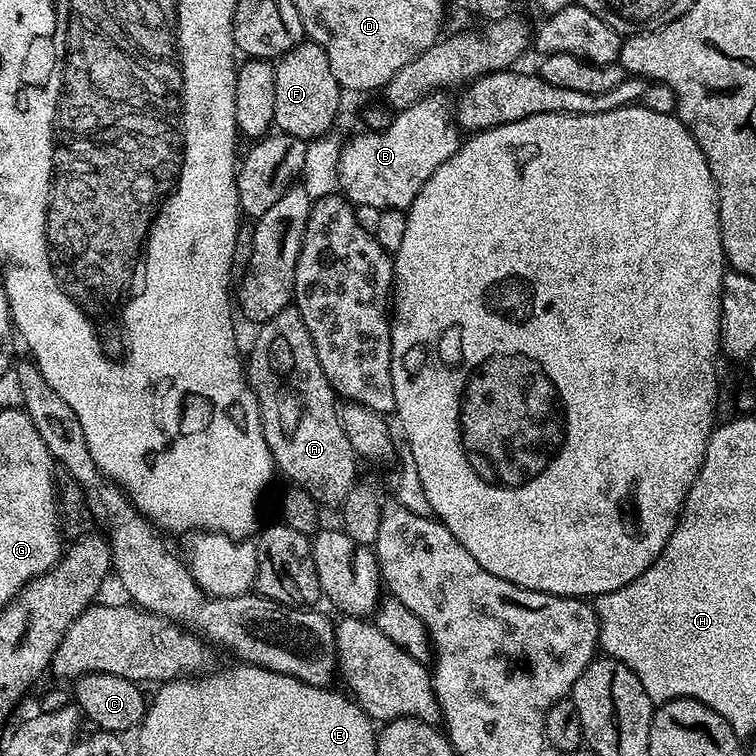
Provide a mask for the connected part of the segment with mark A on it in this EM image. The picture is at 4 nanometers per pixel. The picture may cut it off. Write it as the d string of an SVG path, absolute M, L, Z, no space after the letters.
M294 306L286 307L282 314L274 314L260 325L258 340L254 348L246 356L248 385L254 390L260 407L260 421L266 442L270 446L273 465L289 476L291 483L297 488L306 490L321 506L343 504L346 494L357 483L356 451L350 446L346 434L342 434L342 422L338 422L338 396L332 391L332 383L322 374L322 362L318 362L318 354L314 350L314 342L310 338L310 330L306 330L306 322L302 322L302 314Z

